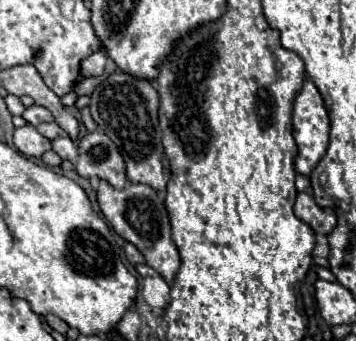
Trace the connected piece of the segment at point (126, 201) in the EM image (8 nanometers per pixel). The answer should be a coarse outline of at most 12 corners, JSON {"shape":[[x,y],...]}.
{"shape":[[144,184],[98,202],[116,234],[132,242],[172,286],[180,256],[164,198]]}

